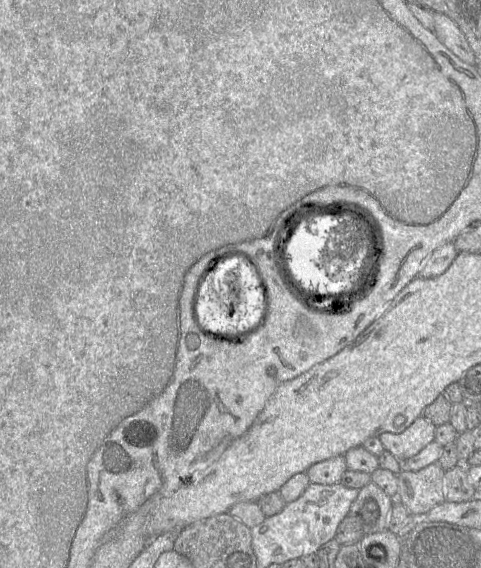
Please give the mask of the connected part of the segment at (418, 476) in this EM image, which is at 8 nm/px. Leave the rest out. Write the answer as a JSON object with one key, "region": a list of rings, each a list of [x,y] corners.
{"region":[[[438,461],[419,471],[397,474],[397,499],[417,519],[445,499],[445,472]]]}

